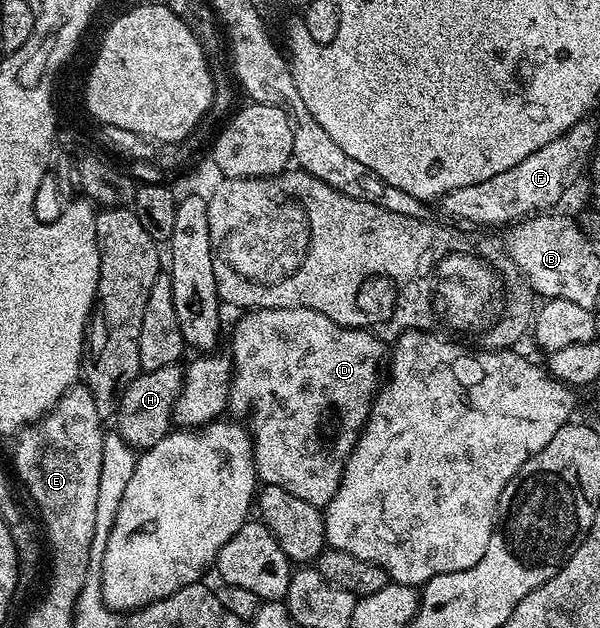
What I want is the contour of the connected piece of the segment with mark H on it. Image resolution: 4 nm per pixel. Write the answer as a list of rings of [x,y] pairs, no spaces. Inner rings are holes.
[[[182,365],[166,366],[156,370],[143,370],[129,384],[129,388],[123,390],[123,396],[119,400],[117,419],[119,426],[117,433],[126,440],[137,452],[153,448],[157,440],[161,440],[166,434],[171,433],[173,423],[173,408],[177,404],[177,396],[181,396],[183,387]]]

